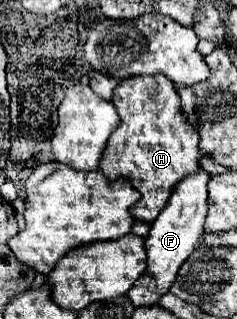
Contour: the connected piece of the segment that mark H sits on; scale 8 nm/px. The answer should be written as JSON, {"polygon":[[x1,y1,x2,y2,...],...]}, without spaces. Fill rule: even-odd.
{"polygon":[[143,75,121,81,115,89,113,105,121,117,121,125,111,135,99,169,107,179,127,179,131,187,141,193,131,215,151,225,167,205,175,185,183,181,183,177,199,171,199,133,183,119,177,89,163,75]]}

